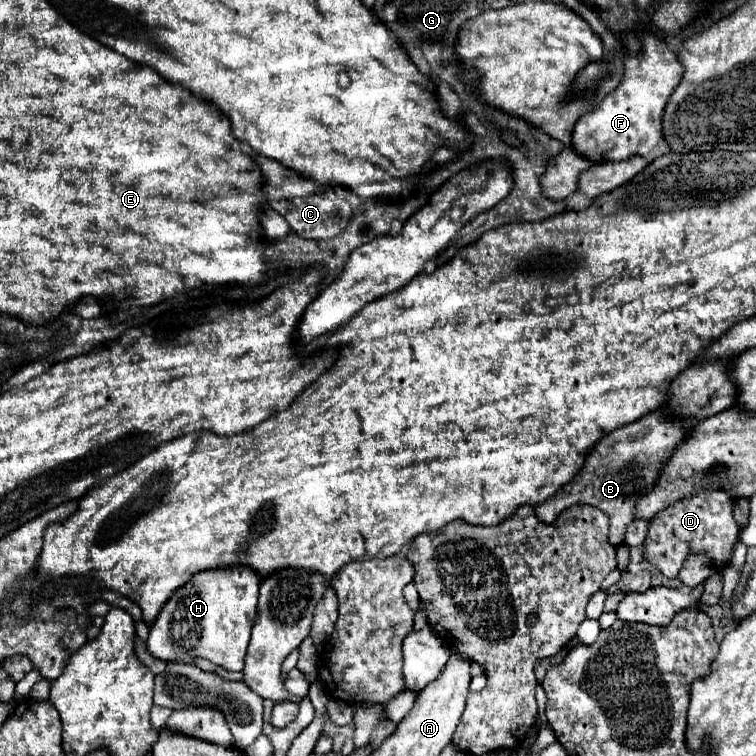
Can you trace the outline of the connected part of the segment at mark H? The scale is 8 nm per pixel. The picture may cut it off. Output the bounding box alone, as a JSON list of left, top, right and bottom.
[148,569,260,671]

